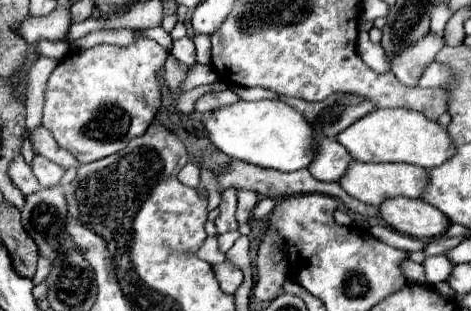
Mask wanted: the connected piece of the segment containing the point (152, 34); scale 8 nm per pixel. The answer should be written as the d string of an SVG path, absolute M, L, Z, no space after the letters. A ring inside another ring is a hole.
M149 28L149 30L141 30L143 36L153 38L155 42L159 42L163 48L171 48L171 36L163 30L163 28Z

